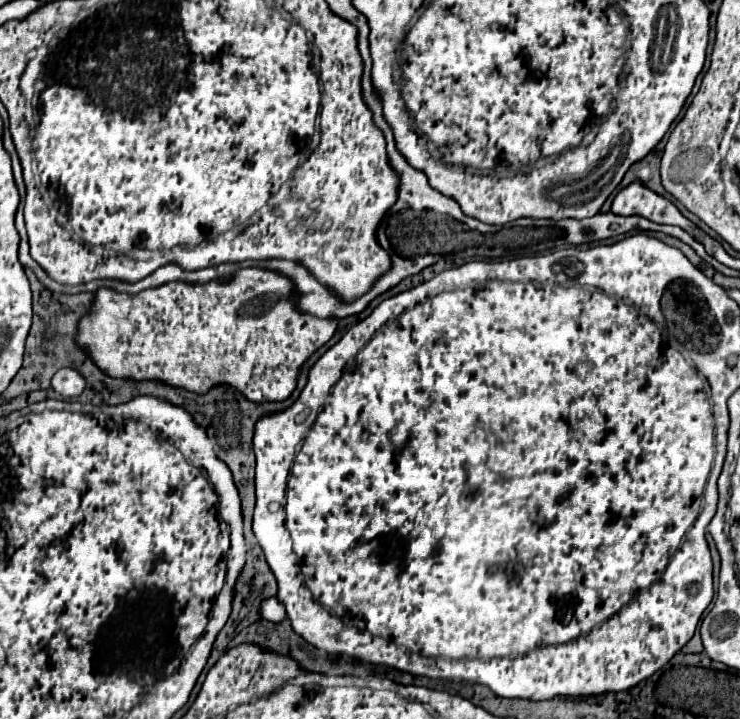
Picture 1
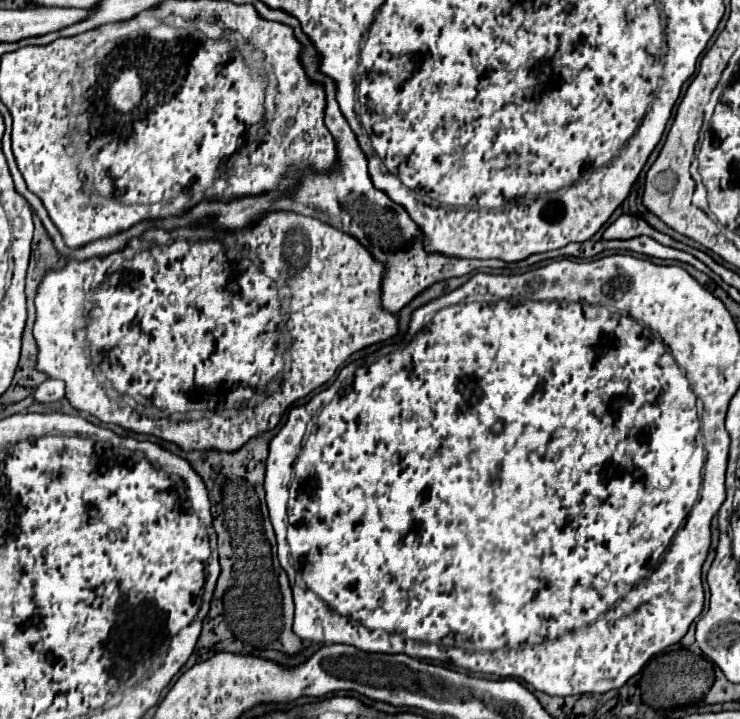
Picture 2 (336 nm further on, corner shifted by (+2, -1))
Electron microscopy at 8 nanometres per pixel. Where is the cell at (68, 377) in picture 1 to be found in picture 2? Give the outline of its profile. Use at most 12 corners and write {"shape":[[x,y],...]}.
{"shape":[[47,379],[37,387],[37,403],[63,399],[65,385]]}

